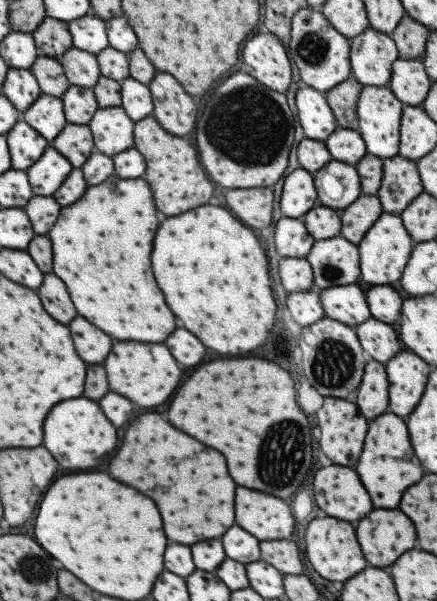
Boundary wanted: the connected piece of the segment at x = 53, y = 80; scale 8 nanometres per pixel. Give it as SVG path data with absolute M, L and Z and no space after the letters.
M39 54L29 69L43 95L60 98L69 86L57 58Z

